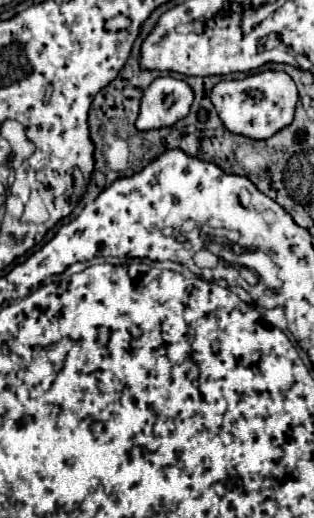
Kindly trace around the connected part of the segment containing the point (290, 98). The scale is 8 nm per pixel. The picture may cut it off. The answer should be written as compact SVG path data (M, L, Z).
M267 70L244 79L224 80L211 91L211 101L227 130L251 139L269 139L293 121L297 105L297 87L283 71Z

